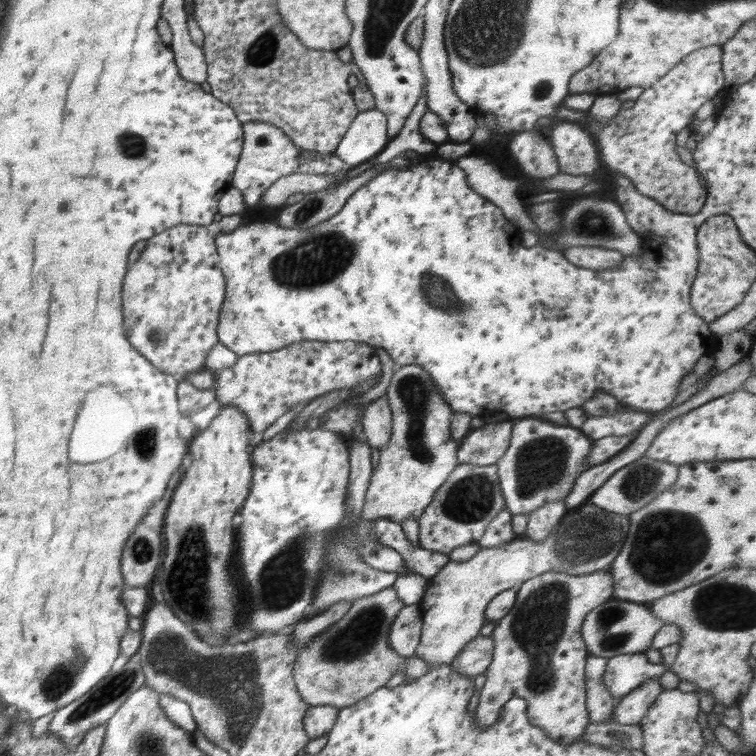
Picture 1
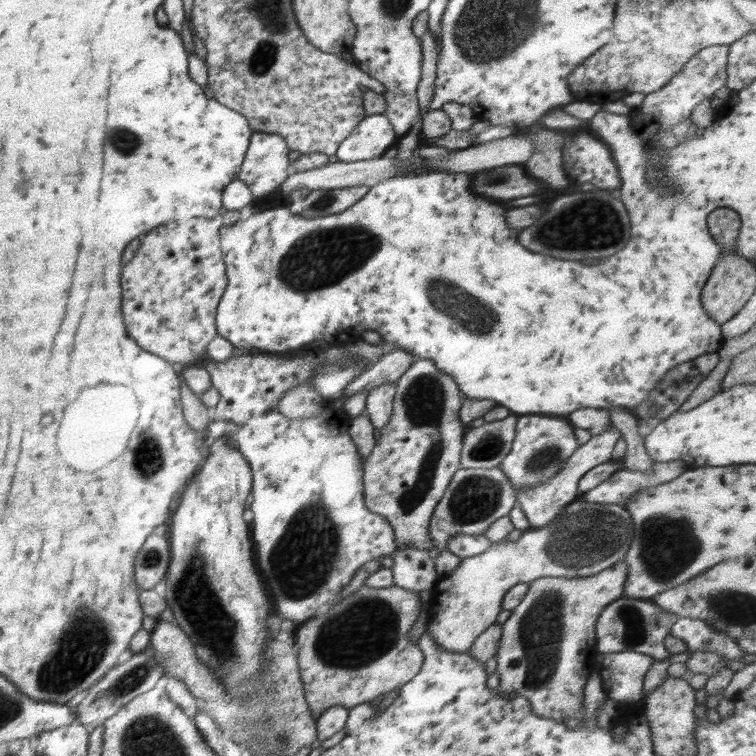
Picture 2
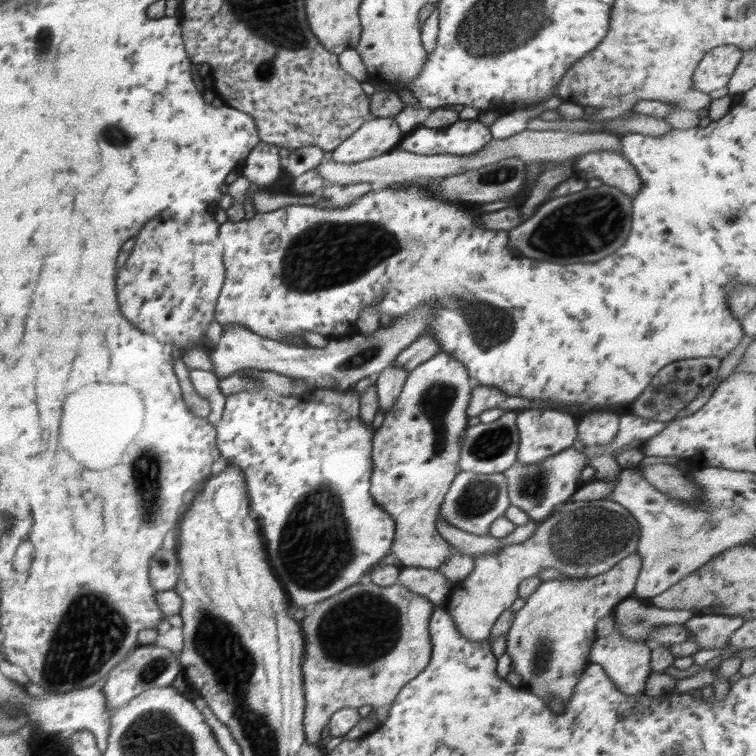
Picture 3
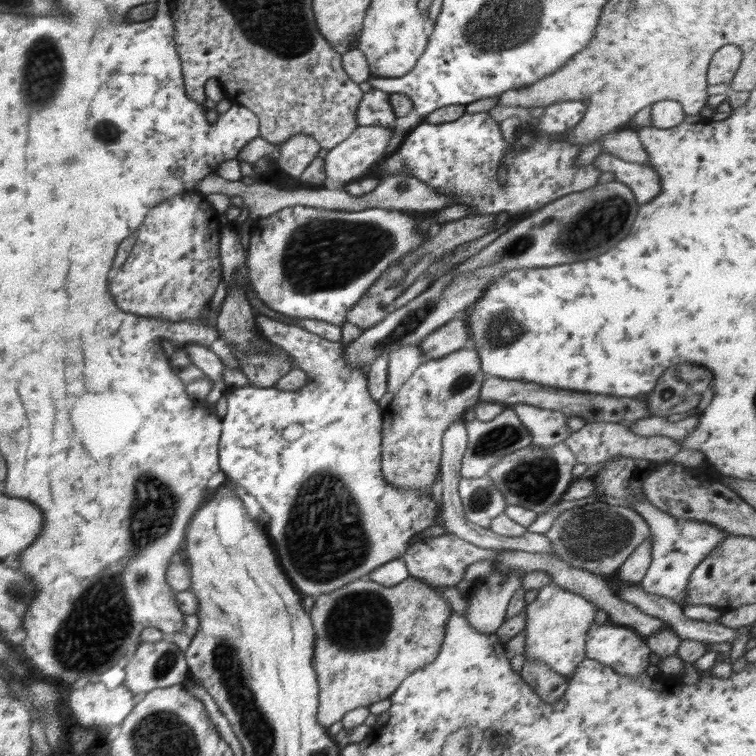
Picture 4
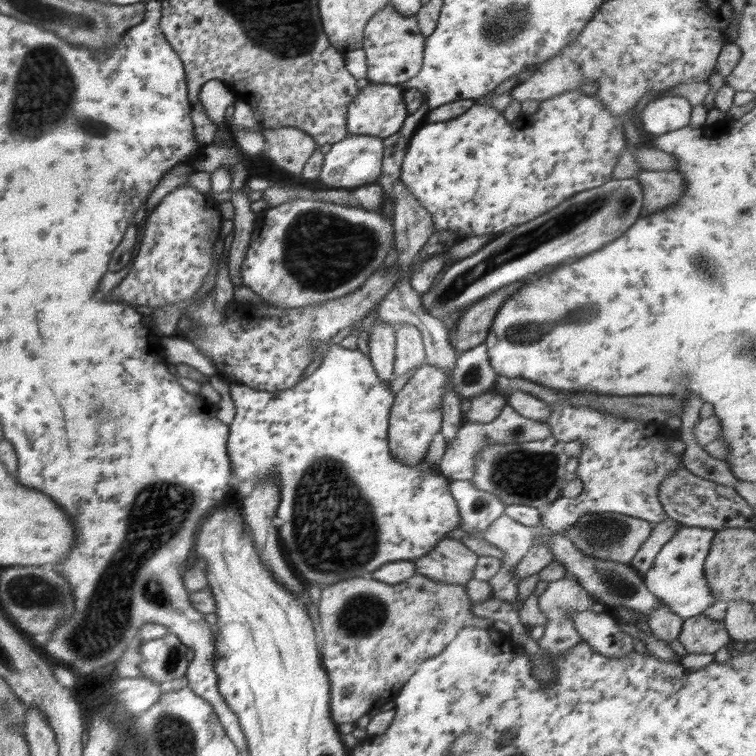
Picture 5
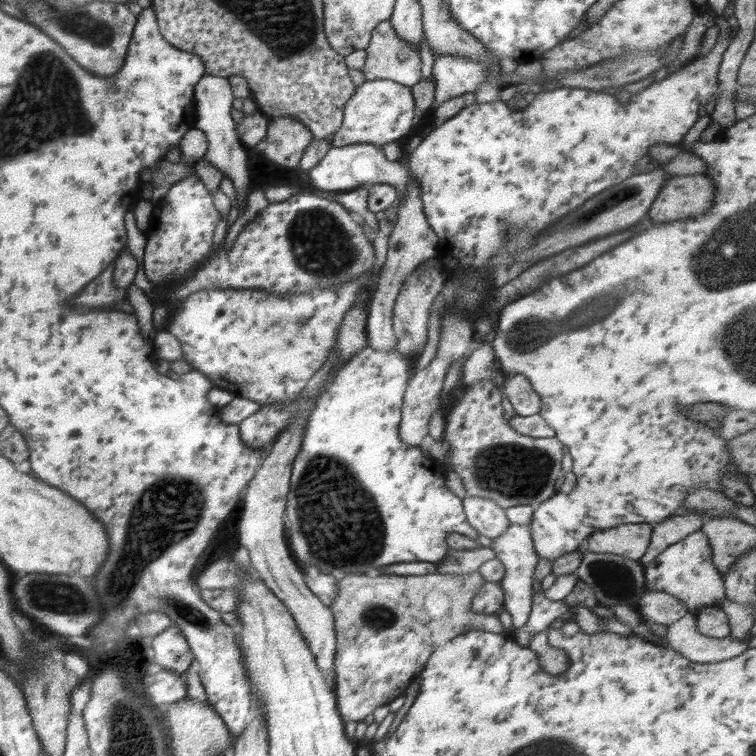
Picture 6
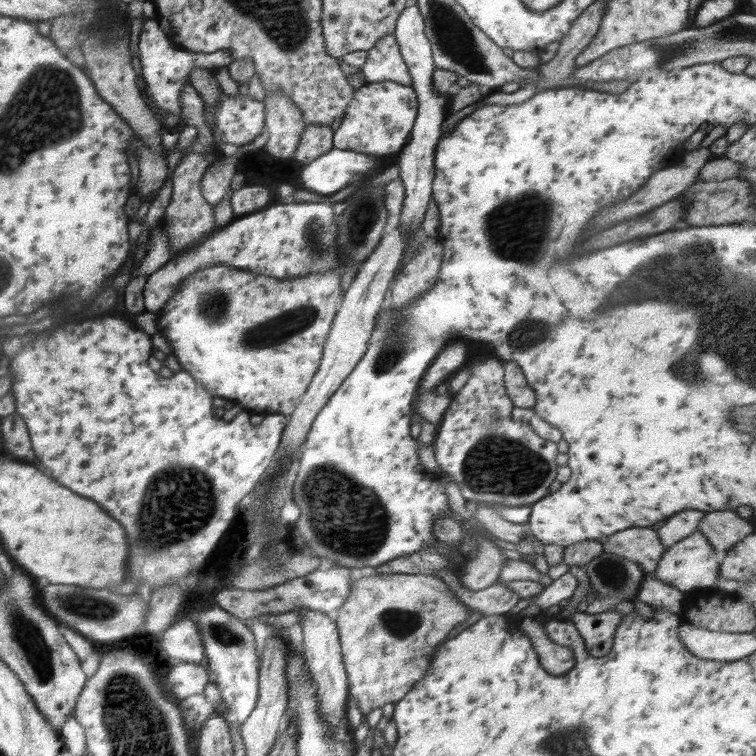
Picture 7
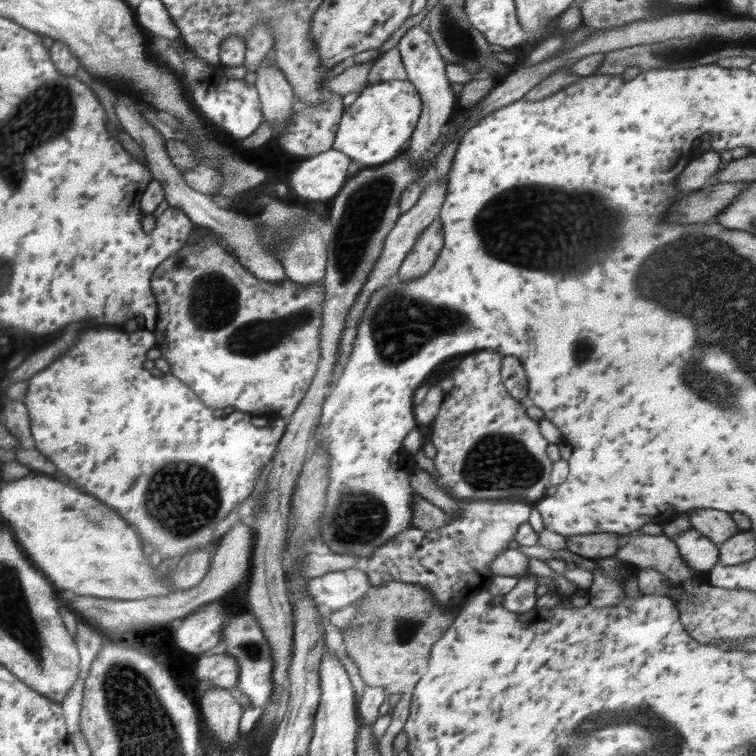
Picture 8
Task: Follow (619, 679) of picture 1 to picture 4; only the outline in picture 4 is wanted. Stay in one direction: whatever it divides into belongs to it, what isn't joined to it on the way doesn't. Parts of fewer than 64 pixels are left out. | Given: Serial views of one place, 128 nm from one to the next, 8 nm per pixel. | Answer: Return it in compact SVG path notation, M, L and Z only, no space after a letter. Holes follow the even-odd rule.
M593 622L585 639L585 656L611 666L618 674L638 676L650 665L646 639L632 628Z

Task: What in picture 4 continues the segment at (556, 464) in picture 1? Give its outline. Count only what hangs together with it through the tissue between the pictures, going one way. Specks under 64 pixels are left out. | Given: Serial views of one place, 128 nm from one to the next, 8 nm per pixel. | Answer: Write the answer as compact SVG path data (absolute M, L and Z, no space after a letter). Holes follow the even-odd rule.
M514 404L512 408L532 435L531 446L554 447L564 443L572 432L567 425L567 417L560 411L538 408L531 404Z

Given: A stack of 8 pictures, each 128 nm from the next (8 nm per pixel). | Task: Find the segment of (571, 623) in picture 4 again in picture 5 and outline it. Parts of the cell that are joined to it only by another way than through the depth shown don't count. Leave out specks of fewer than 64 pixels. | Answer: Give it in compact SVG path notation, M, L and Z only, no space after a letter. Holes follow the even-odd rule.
M564 577L561 580L548 583L548 588L544 589L544 592L539 596L539 609L546 616L546 624L544 634L537 640L538 646L549 650L549 654L559 654L574 648L581 638L571 619L571 612L573 610L591 610L594 602L596 602L596 598L590 596L573 578Z

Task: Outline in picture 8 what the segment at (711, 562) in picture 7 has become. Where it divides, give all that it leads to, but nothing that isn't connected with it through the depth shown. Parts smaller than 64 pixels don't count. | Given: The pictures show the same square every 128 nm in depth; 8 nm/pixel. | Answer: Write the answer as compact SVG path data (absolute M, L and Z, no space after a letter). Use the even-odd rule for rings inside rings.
M694 528L679 534L674 542L685 564L693 570L701 570L708 575L711 568L719 562L719 545Z

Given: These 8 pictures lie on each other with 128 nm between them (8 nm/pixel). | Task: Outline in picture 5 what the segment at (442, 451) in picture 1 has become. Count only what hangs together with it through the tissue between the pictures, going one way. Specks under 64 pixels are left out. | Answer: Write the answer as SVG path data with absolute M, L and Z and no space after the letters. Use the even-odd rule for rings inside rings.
M484 344L458 354L455 363L450 381L460 399L472 399L490 391L498 378L490 365L488 348ZM421 365L404 387L394 395L390 409L388 447L390 454L405 466L417 466L425 459L432 439L440 432L442 399L447 392L448 374L436 366ZM443 538L428 554L415 558L416 574L450 585L466 585L472 579L478 555L462 541Z

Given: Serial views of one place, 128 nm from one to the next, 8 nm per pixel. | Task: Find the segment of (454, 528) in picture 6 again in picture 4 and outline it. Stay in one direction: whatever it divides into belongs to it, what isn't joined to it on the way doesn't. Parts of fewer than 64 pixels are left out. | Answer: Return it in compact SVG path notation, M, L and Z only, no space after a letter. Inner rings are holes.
M256 313L255 326L257 331L268 339L270 343L278 345L289 354L293 360L294 366L302 369L308 376L304 387L298 391L280 391L276 387L260 388L256 386L238 387L227 390L226 394L226 415L221 419L221 440L219 442L219 467L227 475L228 482L240 484L248 494L252 494L260 503L260 508L270 516L269 523L264 525L265 533L270 534L272 548L276 548L277 562L283 570L283 573L292 582L292 585L305 598L313 598L322 594L334 592L346 584L352 583L360 578L366 577L370 572L376 570L382 564L398 559L406 552L406 549L412 544L410 540L416 538L422 530L430 528L436 524L436 503L431 499L431 493L427 490L411 490L411 488L394 488L383 479L381 471L381 453L382 453L382 435L381 430L386 426L385 411L378 406L378 400L372 400L368 394L368 376L364 375L362 369L352 369L345 363L343 358L344 344L342 342L332 342L322 336L316 336L312 332L300 327L290 326L282 322L276 322L270 318ZM290 424L298 424L302 434L294 440L284 438L284 430Z

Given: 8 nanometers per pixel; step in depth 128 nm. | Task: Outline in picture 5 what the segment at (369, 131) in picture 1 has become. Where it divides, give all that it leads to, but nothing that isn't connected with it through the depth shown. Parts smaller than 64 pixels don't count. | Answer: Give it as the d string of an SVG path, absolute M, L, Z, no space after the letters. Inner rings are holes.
M346 135L344 140L333 144L324 155L318 182L326 182L334 188L353 189L376 183L381 177L383 138L368 135Z

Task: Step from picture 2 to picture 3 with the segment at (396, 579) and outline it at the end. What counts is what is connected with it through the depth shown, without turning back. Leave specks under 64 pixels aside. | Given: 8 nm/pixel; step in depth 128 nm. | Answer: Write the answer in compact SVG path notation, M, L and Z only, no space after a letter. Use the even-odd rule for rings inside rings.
M406 565L401 566L397 583L442 608L447 604L447 596L455 592L457 586L437 570Z

